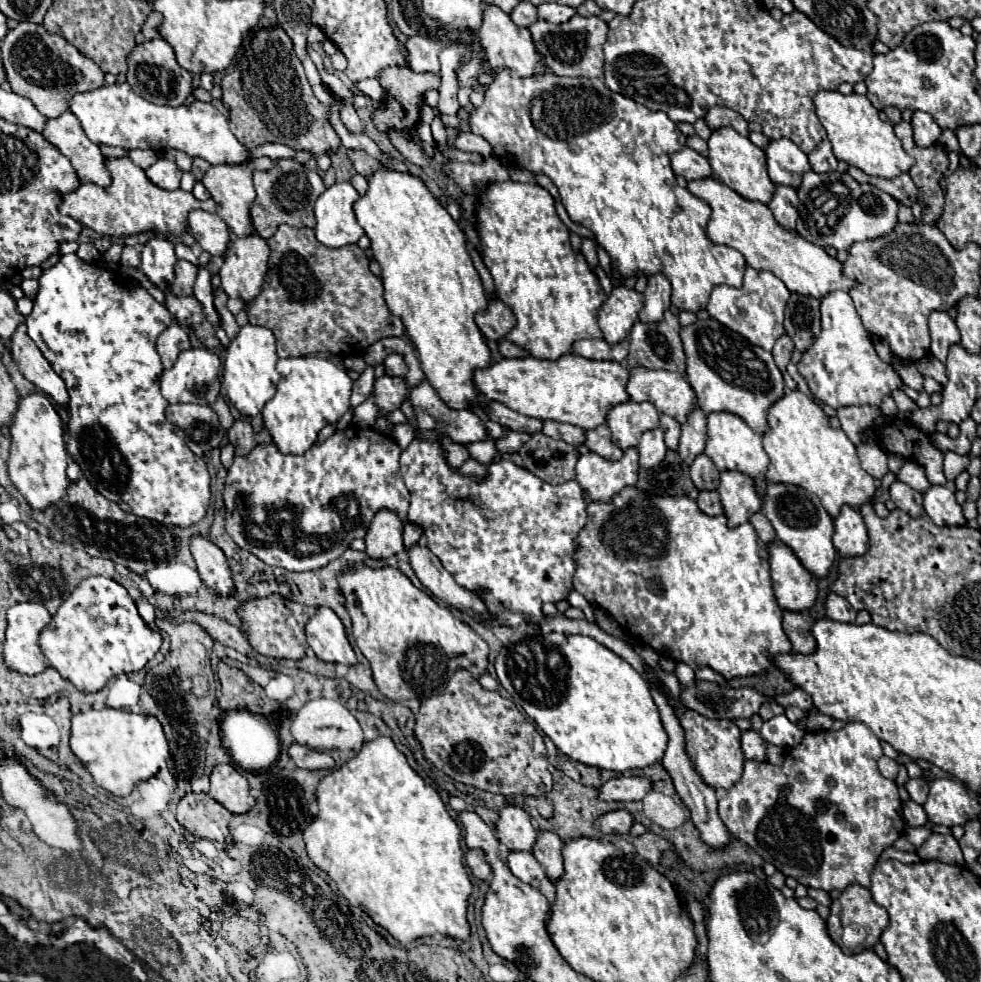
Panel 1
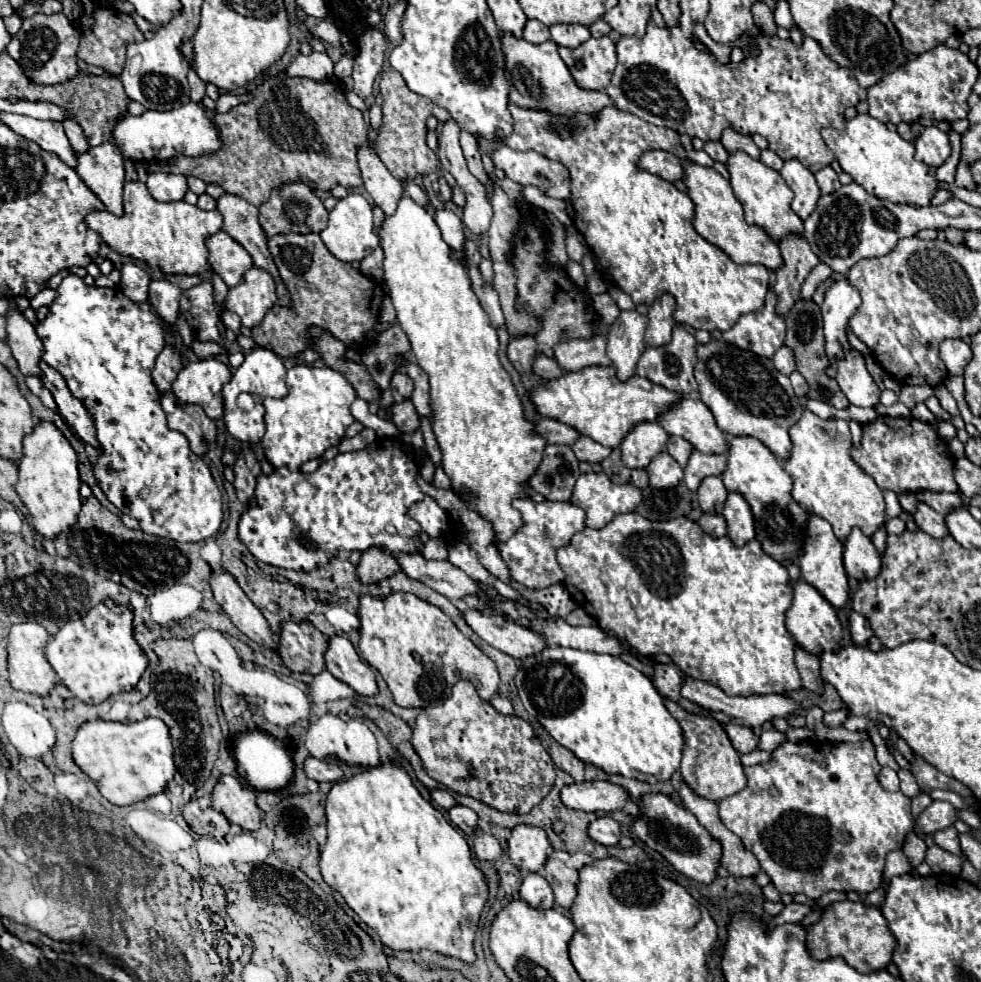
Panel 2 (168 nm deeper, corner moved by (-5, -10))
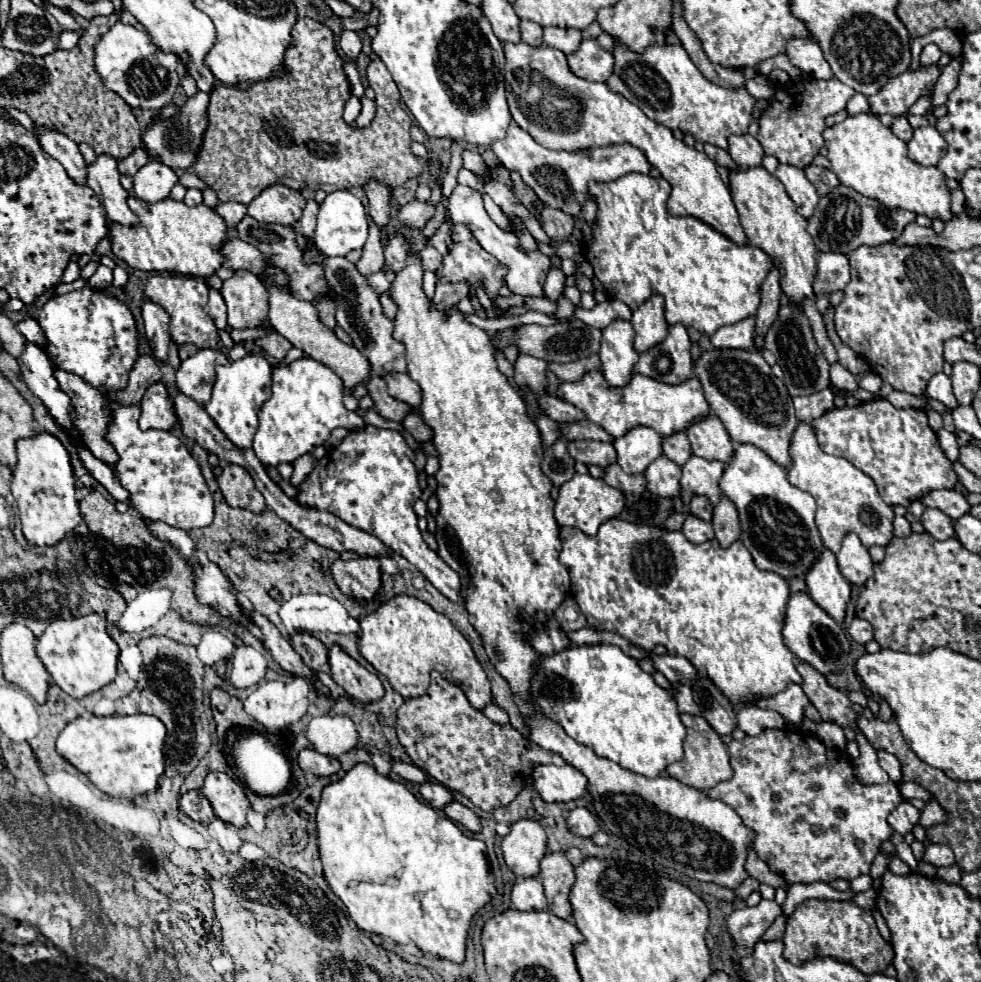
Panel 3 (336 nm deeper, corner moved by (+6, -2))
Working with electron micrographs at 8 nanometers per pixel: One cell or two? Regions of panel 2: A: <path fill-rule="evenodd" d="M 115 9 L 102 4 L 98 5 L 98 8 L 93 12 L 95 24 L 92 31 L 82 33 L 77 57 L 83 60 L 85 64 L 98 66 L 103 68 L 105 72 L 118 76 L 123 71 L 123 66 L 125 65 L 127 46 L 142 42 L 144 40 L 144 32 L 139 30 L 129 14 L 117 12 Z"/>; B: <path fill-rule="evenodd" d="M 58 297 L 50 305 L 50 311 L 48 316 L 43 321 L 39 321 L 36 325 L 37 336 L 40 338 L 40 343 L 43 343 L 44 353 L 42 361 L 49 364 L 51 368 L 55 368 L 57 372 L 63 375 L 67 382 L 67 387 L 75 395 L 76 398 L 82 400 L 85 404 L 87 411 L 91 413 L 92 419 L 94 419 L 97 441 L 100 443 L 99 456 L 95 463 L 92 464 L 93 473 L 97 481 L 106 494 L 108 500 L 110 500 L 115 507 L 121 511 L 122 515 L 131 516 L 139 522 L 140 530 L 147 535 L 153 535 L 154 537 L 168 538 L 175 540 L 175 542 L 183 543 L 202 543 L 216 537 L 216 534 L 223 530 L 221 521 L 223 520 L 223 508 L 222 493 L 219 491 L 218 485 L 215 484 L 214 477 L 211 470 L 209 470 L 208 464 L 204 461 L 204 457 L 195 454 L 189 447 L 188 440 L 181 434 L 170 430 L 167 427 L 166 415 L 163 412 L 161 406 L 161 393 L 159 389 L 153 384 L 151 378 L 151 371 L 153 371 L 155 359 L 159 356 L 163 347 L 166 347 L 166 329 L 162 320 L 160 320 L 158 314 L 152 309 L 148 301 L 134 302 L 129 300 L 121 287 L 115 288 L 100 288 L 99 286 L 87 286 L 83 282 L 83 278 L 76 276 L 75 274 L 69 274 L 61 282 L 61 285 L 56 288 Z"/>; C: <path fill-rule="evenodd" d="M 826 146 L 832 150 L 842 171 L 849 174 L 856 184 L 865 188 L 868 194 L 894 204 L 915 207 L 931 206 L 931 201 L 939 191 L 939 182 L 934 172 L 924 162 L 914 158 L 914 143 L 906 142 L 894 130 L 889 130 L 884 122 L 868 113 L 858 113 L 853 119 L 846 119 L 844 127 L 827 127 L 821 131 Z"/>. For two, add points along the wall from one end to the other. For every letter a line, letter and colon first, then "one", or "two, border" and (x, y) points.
A: one
B: one
C: one

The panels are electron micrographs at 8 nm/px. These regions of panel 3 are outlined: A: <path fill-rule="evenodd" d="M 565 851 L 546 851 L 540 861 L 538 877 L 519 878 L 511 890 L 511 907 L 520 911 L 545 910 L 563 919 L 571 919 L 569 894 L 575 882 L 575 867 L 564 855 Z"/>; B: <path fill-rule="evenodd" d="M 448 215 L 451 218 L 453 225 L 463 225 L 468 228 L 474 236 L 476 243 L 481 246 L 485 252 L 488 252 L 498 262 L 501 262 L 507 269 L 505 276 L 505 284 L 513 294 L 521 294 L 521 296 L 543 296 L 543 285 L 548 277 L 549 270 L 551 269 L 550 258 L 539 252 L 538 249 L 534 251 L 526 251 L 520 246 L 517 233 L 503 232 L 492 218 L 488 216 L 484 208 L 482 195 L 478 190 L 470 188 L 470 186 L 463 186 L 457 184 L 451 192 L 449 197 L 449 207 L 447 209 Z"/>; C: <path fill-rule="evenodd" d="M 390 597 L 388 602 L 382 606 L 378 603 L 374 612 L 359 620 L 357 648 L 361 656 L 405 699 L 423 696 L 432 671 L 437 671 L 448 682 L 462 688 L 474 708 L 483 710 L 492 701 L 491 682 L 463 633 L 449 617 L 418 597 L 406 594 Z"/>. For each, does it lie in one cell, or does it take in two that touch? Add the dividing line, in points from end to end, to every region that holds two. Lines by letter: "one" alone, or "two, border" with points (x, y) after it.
A: two, border (537, 877), (543, 887), (547, 908)
B: one
C: one

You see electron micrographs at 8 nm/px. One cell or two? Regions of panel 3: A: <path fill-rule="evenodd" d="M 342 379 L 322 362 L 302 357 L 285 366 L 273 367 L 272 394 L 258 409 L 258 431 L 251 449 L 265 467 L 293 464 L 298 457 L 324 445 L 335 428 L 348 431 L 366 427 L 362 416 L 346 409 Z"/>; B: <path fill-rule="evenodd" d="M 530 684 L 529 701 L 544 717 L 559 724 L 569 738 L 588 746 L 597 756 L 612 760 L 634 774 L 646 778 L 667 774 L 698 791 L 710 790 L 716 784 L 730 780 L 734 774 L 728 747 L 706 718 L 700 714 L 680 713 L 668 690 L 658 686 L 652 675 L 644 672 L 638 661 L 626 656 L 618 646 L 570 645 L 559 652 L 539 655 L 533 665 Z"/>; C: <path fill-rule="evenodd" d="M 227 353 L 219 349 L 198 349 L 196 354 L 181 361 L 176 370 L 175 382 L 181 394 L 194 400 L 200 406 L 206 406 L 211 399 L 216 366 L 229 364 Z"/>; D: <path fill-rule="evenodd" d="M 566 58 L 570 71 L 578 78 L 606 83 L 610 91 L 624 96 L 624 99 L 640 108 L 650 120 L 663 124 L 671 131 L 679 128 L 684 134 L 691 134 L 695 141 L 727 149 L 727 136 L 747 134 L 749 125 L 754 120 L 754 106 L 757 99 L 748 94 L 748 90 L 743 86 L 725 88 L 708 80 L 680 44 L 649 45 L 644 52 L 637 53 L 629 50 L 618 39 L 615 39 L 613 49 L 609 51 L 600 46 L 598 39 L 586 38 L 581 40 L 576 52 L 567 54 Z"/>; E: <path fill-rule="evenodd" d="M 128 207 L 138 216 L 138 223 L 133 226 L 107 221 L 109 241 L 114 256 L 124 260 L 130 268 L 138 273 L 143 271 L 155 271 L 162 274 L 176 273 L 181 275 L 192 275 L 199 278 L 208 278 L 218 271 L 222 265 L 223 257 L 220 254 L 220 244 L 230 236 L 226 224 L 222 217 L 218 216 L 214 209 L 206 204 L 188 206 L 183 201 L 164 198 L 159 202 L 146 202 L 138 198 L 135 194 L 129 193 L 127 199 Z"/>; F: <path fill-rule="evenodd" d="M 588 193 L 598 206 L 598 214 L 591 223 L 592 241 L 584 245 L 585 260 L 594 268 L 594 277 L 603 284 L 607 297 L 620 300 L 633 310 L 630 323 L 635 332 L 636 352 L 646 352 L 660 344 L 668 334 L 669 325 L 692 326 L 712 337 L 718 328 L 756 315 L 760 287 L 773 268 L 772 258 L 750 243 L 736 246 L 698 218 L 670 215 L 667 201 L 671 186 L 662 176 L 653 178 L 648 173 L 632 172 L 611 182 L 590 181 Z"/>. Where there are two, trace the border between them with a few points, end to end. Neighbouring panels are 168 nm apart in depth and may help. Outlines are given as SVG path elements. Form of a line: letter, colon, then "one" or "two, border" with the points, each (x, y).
A: one
B: two, border (681, 713), (679, 719), (686, 731), (683, 753), (679, 760), (665, 768), (666, 773)
C: one
D: two, border (611, 51), (613, 64), (606, 82)
E: one
F: two, border (633, 311), (653, 293), (658, 293), (664, 301), (664, 318), (668, 325)

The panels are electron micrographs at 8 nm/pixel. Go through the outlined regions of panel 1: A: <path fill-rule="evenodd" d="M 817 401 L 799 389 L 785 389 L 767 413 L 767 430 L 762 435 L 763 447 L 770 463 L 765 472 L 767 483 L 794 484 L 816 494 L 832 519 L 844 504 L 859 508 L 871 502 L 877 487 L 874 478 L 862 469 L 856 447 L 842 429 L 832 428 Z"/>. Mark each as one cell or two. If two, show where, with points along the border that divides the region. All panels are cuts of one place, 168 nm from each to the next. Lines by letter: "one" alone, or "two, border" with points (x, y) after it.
A: one

